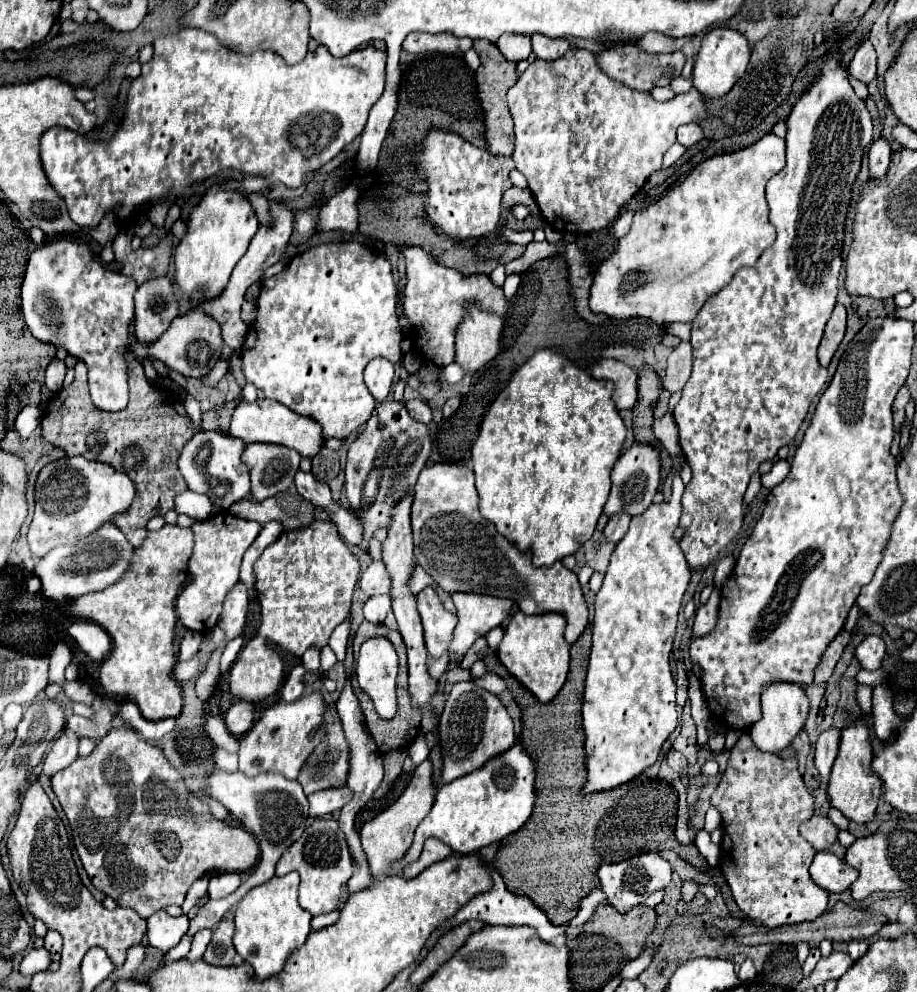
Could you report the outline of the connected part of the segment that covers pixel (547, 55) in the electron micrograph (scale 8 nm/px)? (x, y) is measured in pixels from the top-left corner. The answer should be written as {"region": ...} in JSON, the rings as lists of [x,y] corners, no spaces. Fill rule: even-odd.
{"region":[[[540,33],[532,35],[532,51],[536,53],[538,59],[544,59],[544,61],[554,61],[558,57],[562,57],[570,47],[570,41],[564,39],[564,41],[552,41],[550,37],[542,37]]]}

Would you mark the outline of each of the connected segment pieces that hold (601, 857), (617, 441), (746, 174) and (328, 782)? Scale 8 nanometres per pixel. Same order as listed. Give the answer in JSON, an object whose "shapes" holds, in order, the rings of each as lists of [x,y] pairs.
{"shapes":[[[[590,627],[586,633],[572,645],[570,649],[570,673],[560,689],[560,693],[550,703],[540,703],[528,689],[524,689],[512,675],[506,677],[508,693],[514,697],[518,707],[522,709],[522,733],[518,741],[524,745],[532,761],[536,761],[536,805],[528,825],[518,829],[516,833],[502,839],[500,849],[492,861],[492,865],[504,877],[508,891],[516,895],[528,897],[534,905],[538,905],[554,925],[568,923],[578,913],[578,903],[584,895],[588,895],[594,887],[598,887],[596,871],[604,863],[618,863],[628,857],[640,853],[660,853],[664,849],[676,851],[684,861],[694,865],[700,873],[708,869],[706,859],[696,851],[694,845],[682,845],[674,835],[676,823],[676,809],[678,797],[674,797],[674,787],[668,783],[654,783],[654,779],[646,775],[638,775],[634,781],[618,785],[610,791],[600,791],[592,795],[582,795],[582,785],[586,781],[584,771],[584,731],[582,731],[582,693],[584,693],[584,679],[586,679],[586,661],[590,655]]],[[[542,349],[536,351],[522,367],[516,369],[516,373],[512,375],[504,391],[496,397],[496,401],[492,403],[480,425],[480,435],[472,447],[472,471],[476,475],[476,489],[480,495],[480,513],[484,519],[494,523],[498,533],[504,535],[510,543],[514,543],[522,553],[532,553],[532,563],[536,567],[550,567],[554,561],[560,561],[566,555],[574,555],[580,549],[580,545],[592,537],[596,529],[598,517],[602,515],[602,509],[610,493],[610,473],[614,469],[616,459],[622,453],[622,443],[626,437],[626,425],[616,411],[616,405],[612,401],[612,391],[614,385],[610,381],[598,381],[588,371],[576,367],[574,363],[568,363],[568,359],[558,355],[556,351]]],[[[768,133],[764,135],[758,143],[746,147],[746,149],[740,149],[740,151],[734,151],[734,153],[726,153],[726,155],[714,155],[706,161],[702,161],[680,185],[676,185],[670,193],[666,193],[662,199],[658,199],[656,203],[650,203],[646,209],[640,209],[634,213],[634,221],[632,221],[632,227],[628,231],[628,235],[624,235],[622,239],[618,239],[618,245],[614,249],[614,253],[596,269],[596,275],[594,275],[594,283],[592,283],[592,289],[590,289],[590,309],[592,313],[604,313],[608,317],[614,317],[614,319],[630,319],[630,317],[642,317],[642,319],[652,319],[656,325],[660,327],[668,327],[670,323],[676,323],[676,321],[692,321],[700,307],[706,303],[708,295],[712,293],[718,293],[722,287],[726,287],[734,273],[740,269],[740,265],[754,265],[756,259],[760,257],[760,253],[770,247],[776,239],[776,231],[774,227],[770,225],[768,221],[768,205],[766,205],[766,183],[770,177],[774,177],[774,173],[778,173],[780,169],[784,167],[784,139],[776,137],[774,133]]],[[[328,707],[324,711],[324,725],[324,741],[312,751],[312,757],[308,757],[296,779],[306,795],[328,787],[344,787],[348,779],[350,749],[344,737],[342,721],[334,717]]]]}

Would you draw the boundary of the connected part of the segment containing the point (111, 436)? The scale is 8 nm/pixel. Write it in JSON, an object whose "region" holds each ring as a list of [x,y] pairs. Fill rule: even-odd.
{"region":[[[76,363],[76,377],[70,387],[62,389],[56,401],[44,411],[42,439],[62,449],[66,455],[82,455],[90,461],[102,461],[116,471],[124,471],[136,485],[132,509],[118,513],[110,523],[128,537],[132,547],[140,547],[146,537],[146,523],[154,515],[166,515],[174,509],[174,495],[186,491],[176,459],[180,449],[192,439],[194,423],[180,397],[164,387],[148,385],[144,369],[136,365],[130,375],[130,403],[124,411],[108,413],[92,405],[86,385],[86,365]]]}

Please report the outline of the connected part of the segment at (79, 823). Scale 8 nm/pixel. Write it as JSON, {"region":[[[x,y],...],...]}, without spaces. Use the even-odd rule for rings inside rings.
{"region":[[[122,727],[122,729],[110,731],[110,733],[100,741],[100,745],[98,745],[88,757],[78,757],[78,759],[76,759],[72,765],[68,765],[64,771],[58,771],[56,775],[52,775],[50,781],[52,781],[52,791],[56,793],[56,797],[58,797],[60,805],[62,805],[62,809],[64,809],[64,813],[66,813],[70,825],[72,825],[72,831],[74,831],[74,845],[76,845],[76,851],[78,851],[78,855],[80,855],[80,861],[82,861],[82,865],[84,865],[84,869],[86,869],[86,873],[88,873],[92,885],[94,885],[98,891],[102,891],[102,893],[106,893],[108,897],[112,897],[120,907],[130,907],[130,909],[134,909],[142,919],[148,919],[152,913],[156,913],[156,911],[160,911],[160,909],[164,909],[164,907],[168,907],[168,905],[182,905],[184,899],[186,899],[188,889],[192,887],[192,883],[194,883],[196,879],[204,877],[208,871],[238,871],[238,873],[242,873],[242,871],[250,871],[250,869],[256,865],[256,859],[258,859],[258,841],[256,841],[254,835],[242,826],[230,827],[230,825],[226,825],[224,821],[214,819],[212,813],[210,813],[210,809],[208,809],[208,805],[206,805],[200,797],[196,797],[196,795],[186,787],[186,783],[184,783],[180,771],[174,769],[174,767],[168,763],[168,759],[164,757],[162,749],[156,747],[156,745],[150,745],[142,735],[138,735],[138,733],[132,731],[132,729]]]}

